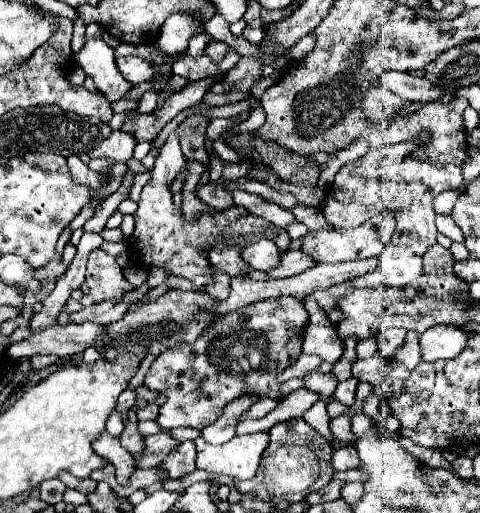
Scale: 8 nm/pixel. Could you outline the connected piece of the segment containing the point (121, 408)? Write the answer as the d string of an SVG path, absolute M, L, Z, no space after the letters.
M125 390L117 402L117 412L123 418L123 424L127 424L127 412L133 408L133 404L135 404L135 390Z

